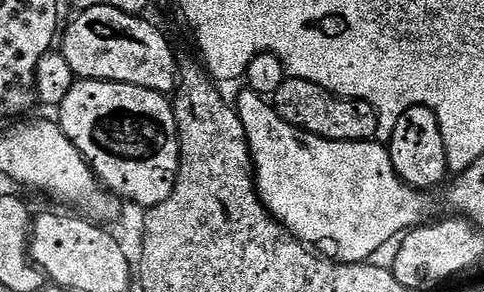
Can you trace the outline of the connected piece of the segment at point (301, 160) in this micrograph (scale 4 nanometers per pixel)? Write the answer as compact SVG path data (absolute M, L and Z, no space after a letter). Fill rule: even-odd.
M249 88L243 91L236 101L236 109L254 158L254 184L258 187L258 197L266 205L266 211L303 246L313 248L321 257L332 262L366 264L381 246L388 245L390 241L393 243L399 236L415 226L423 225L431 217L431 195L415 190L396 173L389 149L383 143L377 140L337 142L306 134L283 120L263 95Z

